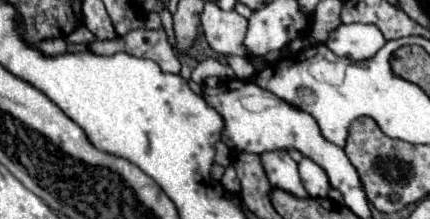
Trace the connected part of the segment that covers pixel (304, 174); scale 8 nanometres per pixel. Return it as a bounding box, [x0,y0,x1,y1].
[298,158,330,196]

